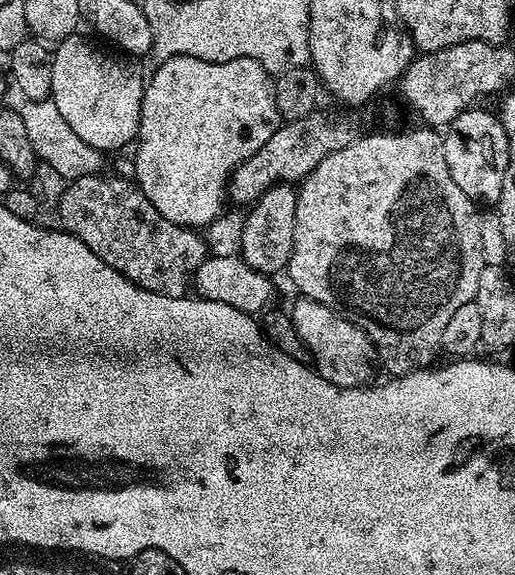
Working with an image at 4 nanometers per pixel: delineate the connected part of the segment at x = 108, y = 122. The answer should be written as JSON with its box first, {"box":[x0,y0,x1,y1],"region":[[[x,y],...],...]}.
{"box":[49,34,145,154],"region":[[[77,34],[68,36],[52,49],[49,94],[68,126],[89,146],[108,154],[136,141],[141,125],[141,99],[145,97],[145,84],[143,76],[141,80],[140,74],[131,65],[100,52],[95,45],[79,37]]]}

